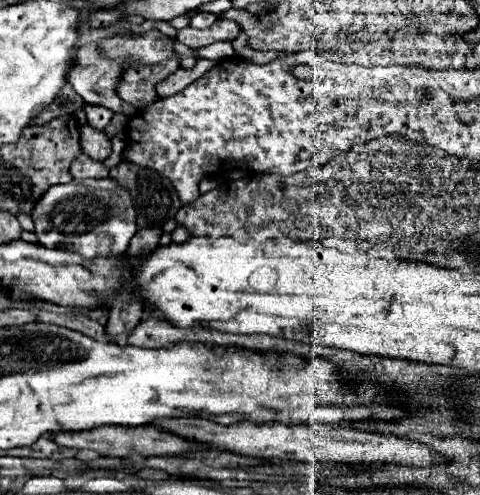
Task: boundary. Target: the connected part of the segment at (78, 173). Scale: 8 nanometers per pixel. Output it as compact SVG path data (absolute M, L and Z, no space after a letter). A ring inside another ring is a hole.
M80 154L70 166L70 174L76 180L82 180L82 178L106 178L108 176L108 168L104 166L104 162L88 158L86 154Z

